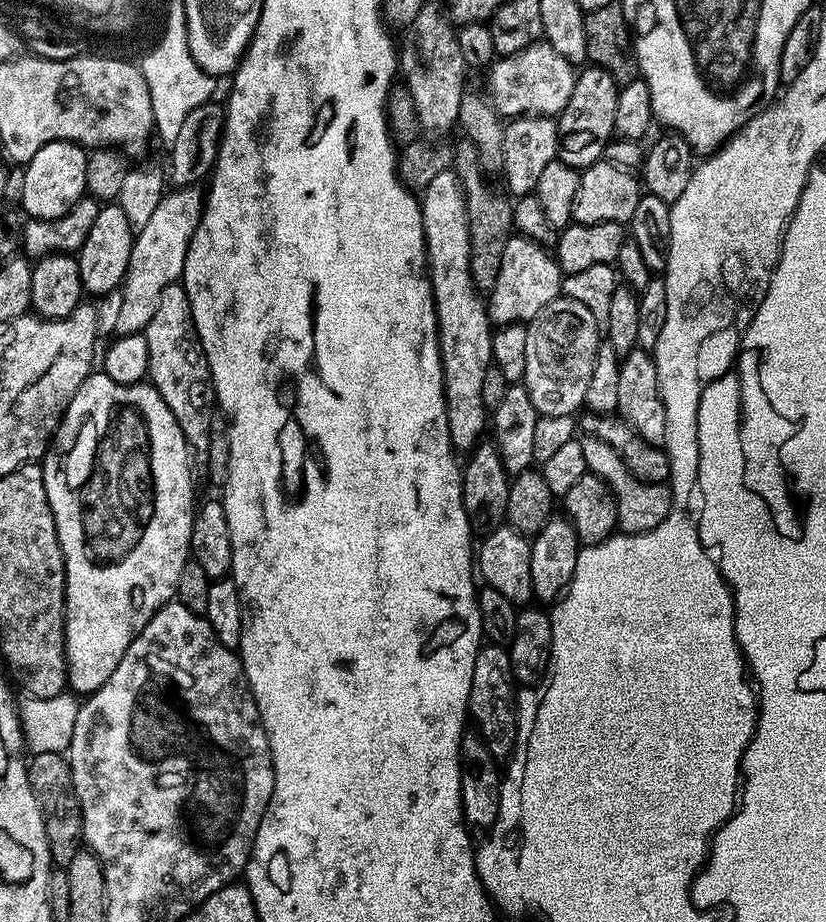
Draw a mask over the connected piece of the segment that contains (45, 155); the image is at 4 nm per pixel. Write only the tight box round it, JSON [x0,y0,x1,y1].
[19,140,88,220]

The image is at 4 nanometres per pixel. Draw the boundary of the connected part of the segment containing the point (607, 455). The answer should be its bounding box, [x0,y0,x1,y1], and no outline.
[580,434,672,534]

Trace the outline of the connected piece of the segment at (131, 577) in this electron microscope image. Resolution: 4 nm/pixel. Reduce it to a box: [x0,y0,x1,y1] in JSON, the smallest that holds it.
[42,370,194,694]

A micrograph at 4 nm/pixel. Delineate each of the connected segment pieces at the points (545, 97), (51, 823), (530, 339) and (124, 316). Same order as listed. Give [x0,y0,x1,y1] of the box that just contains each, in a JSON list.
[[488,42,578,118],[27,753,84,866],[523,296,602,416],[116,186,205,336]]

